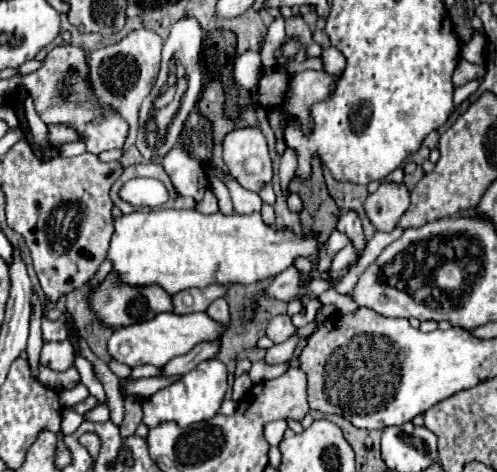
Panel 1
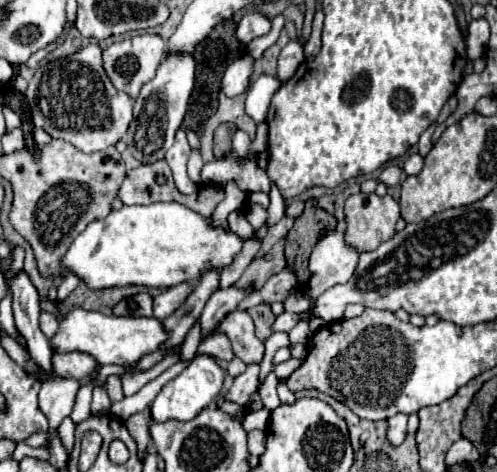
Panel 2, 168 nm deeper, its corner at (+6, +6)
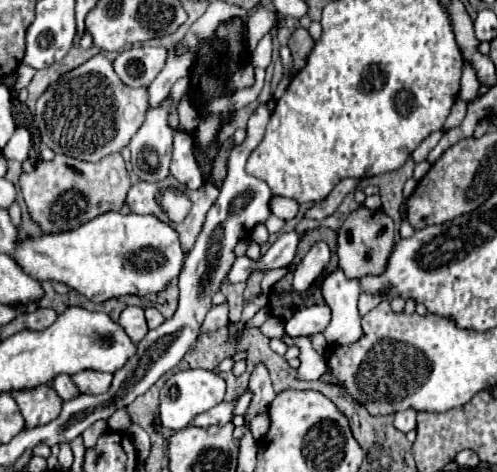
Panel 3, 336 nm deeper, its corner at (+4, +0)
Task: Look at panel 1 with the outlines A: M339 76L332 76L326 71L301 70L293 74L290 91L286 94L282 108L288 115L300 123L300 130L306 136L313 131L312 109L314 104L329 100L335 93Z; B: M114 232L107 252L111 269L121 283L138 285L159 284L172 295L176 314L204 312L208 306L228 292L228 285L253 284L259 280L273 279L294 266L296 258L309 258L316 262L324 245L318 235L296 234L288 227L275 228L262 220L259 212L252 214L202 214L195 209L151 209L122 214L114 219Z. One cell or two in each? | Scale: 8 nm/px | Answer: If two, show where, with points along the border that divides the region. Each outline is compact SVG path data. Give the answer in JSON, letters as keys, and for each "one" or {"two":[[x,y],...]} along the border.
{"A":"one","B":{"two":[[227,285],[210,283],[201,288],[188,287],[172,296]]}}

